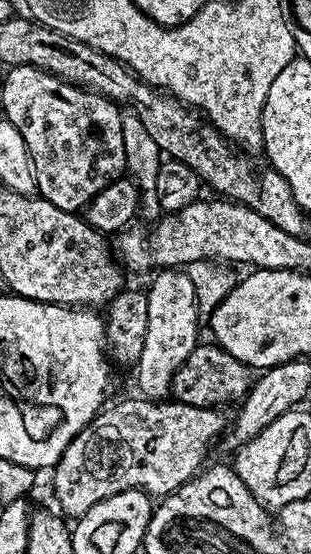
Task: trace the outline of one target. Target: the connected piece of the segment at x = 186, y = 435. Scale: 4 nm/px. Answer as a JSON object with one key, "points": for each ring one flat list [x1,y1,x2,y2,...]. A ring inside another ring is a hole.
{"points":[[133,397,99,410,90,424,74,437,72,444,64,448,60,460,52,467,54,498,58,501,57,509,63,515,71,514,71,519,77,520,84,512,88,512,88,508,92,508,92,504,100,504,100,500,108,500,108,496,116,496,116,492,142,490,149,494,151,499,165,498,174,490,179,490,186,481,203,469,210,445,218,437,218,441,223,437,228,426,228,422,222,419,223,411,212,406,193,406,177,400]]}

